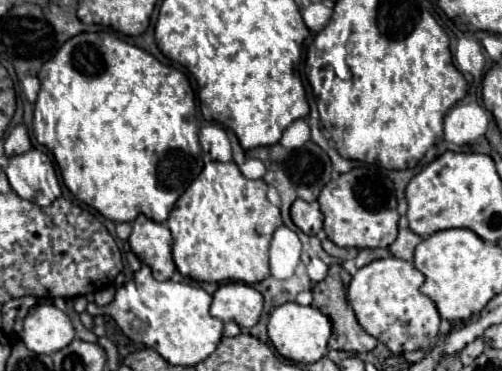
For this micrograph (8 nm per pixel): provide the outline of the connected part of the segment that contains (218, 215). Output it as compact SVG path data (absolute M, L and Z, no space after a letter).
M209 162L191 186L181 194L169 214L167 226L173 234L175 246L185 254L189 276L197 282L245 282L255 284L269 276L269 242L273 232L283 224L281 212L267 200L267 184L263 180L249 180L241 174L235 162Z

